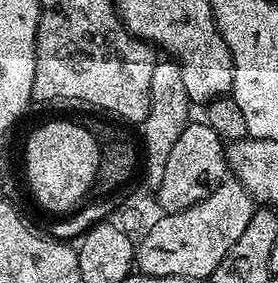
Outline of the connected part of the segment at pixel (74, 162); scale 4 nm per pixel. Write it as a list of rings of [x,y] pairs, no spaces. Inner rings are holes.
[[[49,120],[46,122],[46,124],[39,125],[38,128],[35,129],[34,132],[31,133],[25,140],[25,180],[27,183],[29,183],[29,188],[31,191],[33,191],[34,198],[37,199],[38,202],[41,203],[42,206],[49,212],[59,212],[55,214],[72,213],[74,209],[76,209],[78,205],[82,203],[80,200],[83,199],[85,195],[90,195],[93,183],[95,182],[95,174],[99,170],[101,149],[102,145],[100,143],[97,144],[96,138],[93,137],[92,134],[89,133],[88,130],[81,124],[72,124],[72,122],[69,120]]]

